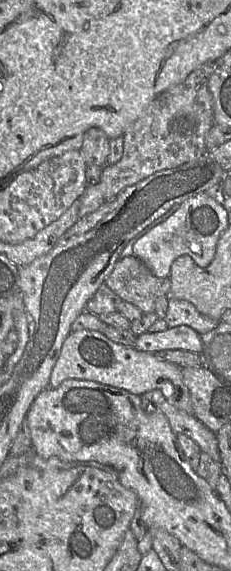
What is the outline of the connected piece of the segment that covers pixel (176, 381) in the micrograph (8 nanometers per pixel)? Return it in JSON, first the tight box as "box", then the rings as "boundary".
{"box":[50,330,194,415],"boundary":[[[76,330],[63,343],[51,373],[50,387],[57,387],[67,379],[95,381],[137,395],[159,389],[175,408],[188,415],[194,413],[189,390],[183,382],[181,367],[158,359],[154,353],[115,343],[98,331]]]}

